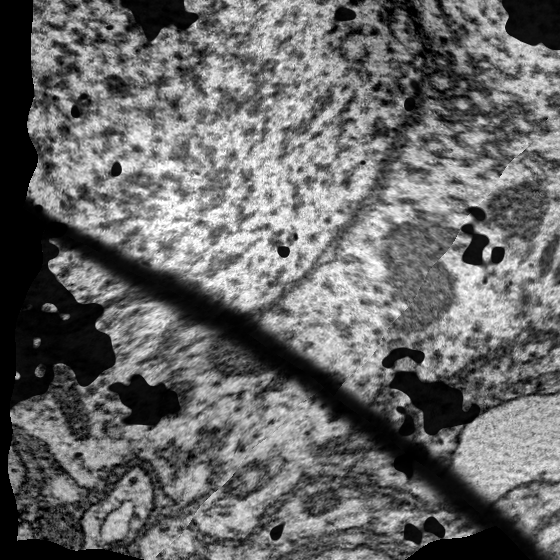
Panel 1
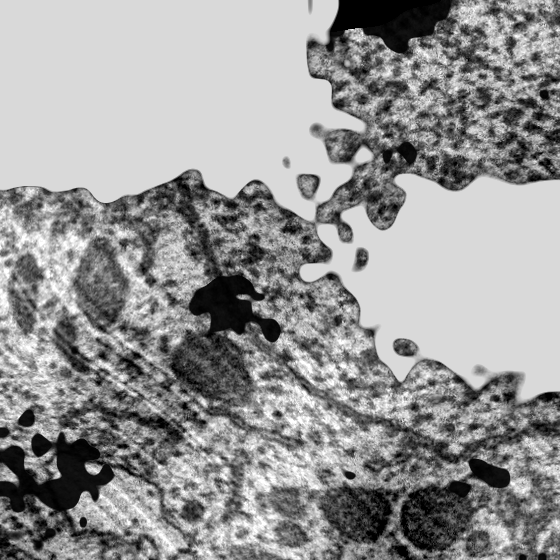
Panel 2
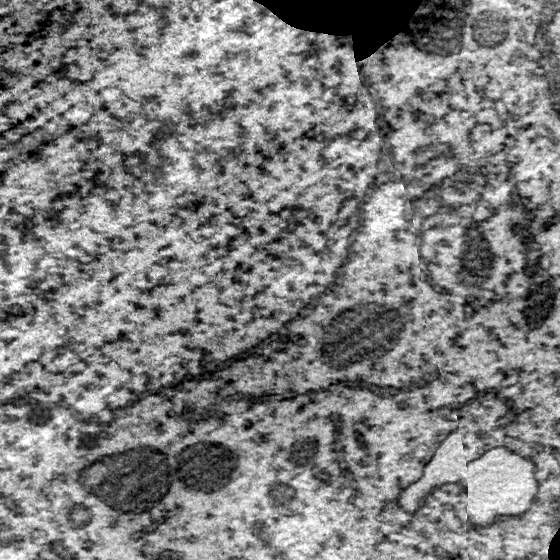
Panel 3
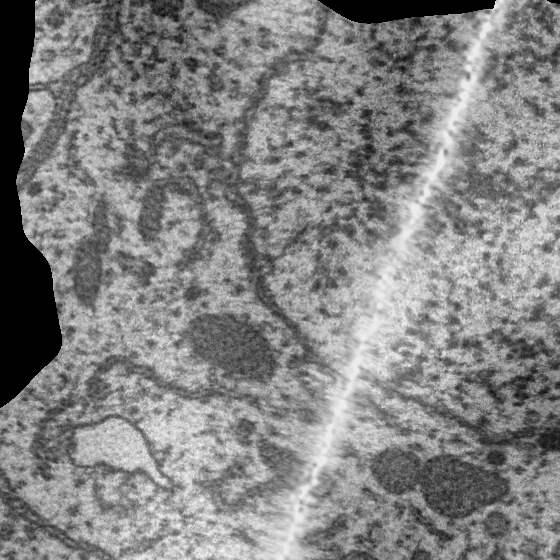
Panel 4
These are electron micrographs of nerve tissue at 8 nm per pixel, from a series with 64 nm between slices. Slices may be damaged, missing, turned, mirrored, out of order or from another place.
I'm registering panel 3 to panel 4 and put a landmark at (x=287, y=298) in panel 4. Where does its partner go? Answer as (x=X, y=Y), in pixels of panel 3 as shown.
(x=317, y=279)

